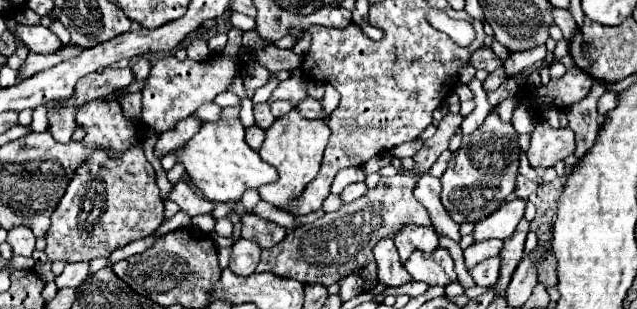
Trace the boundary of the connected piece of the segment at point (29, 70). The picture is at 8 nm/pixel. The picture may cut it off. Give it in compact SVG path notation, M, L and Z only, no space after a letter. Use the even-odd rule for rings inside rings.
M68 45L62 51L50 53L50 55L48 53L46 55L42 55L42 53L28 53L26 61L22 63L22 67L18 71L18 79L20 81L22 79L28 79L30 75L36 75L36 71L44 71L48 67L54 67L54 65L58 65L58 63L70 59L70 57L76 57L78 53L82 53L82 51L76 49L76 45Z

